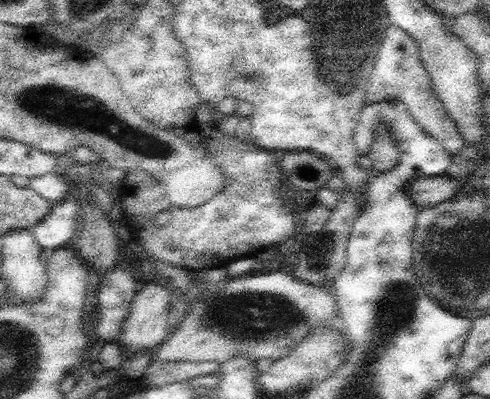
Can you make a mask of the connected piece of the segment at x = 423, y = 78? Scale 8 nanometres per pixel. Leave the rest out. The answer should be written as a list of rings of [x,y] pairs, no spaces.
[[[391,24],[386,30],[378,51],[376,62],[370,73],[369,85],[365,94],[366,106],[388,99],[402,99],[408,107],[413,119],[426,132],[436,137],[452,155],[457,155],[465,140],[458,130],[455,120],[446,112],[443,102],[439,99],[428,69],[424,66],[415,38],[403,28]]]

